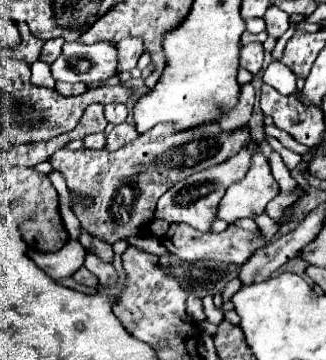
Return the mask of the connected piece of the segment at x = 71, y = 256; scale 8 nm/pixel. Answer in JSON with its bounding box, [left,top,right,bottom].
[28,240,86,280]

